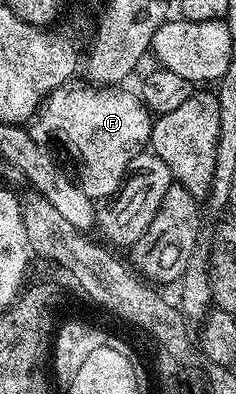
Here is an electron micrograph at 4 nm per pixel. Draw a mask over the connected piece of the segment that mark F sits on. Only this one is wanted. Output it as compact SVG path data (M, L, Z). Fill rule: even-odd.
M68 83L59 89L54 89L39 106L38 112L29 125L29 132L36 141L48 143L56 141L67 148L67 153L79 164L79 177L77 184L83 188L85 195L99 203L106 198L114 196L121 184L121 171L127 164L148 148L151 139L152 114L146 105L133 92L126 93L123 87L96 87L90 83L75 85Z

